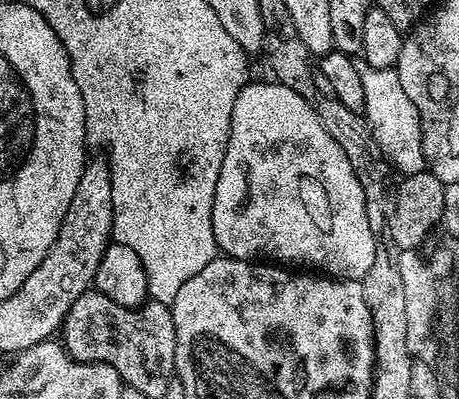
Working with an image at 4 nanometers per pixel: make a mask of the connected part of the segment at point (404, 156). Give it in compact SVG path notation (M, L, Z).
M394 68L370 69L362 72L365 97L364 114L373 139L382 155L400 176L424 172L425 154L421 151L421 115L399 82Z

